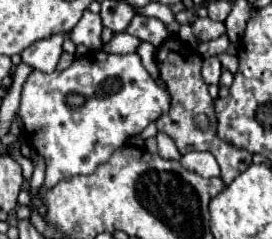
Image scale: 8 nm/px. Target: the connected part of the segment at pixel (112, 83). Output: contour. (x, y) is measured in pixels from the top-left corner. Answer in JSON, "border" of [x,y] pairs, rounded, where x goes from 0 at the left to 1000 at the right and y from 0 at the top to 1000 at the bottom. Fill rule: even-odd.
{"border":[[[327,218],[327,226],[313,226],[313,234],[283,234],[276,251],[268,251],[268,268],[254,276],[254,285],[239,285],[239,293],[224,293],[224,301],[151,301],[151,293],[121,293],[114,310],[107,310],[107,326],[92,335],[92,351],[85,351],[85,385],[77,385],[77,444],[70,444],[70,494],[77,494],[77,510],[85,510],[85,569],[92,569],[92,586],[99,594],[114,594],[118,611],[132,628],[136,644],[165,669],[165,686],[173,686],[173,720],[165,720],[165,787],[173,795],[188,795],[217,753],[232,753],[232,745],[254,745],[254,736],[283,736],[283,728],[342,728],[349,711],[357,711],[357,695],[371,695],[371,686],[386,686],[401,661],[408,661],[408,644],[430,628],[430,619],[445,619],[489,561],[511,561],[555,502],[577,502],[592,477],[607,477],[621,460],[621,385],[614,377],[599,377],[592,360],[577,360],[577,343],[548,318],[548,301],[526,285],[526,268],[518,268],[518,243],[511,243],[511,226],[460,226],[460,234],[438,234],[438,226],[357,226],[357,218]]]}

